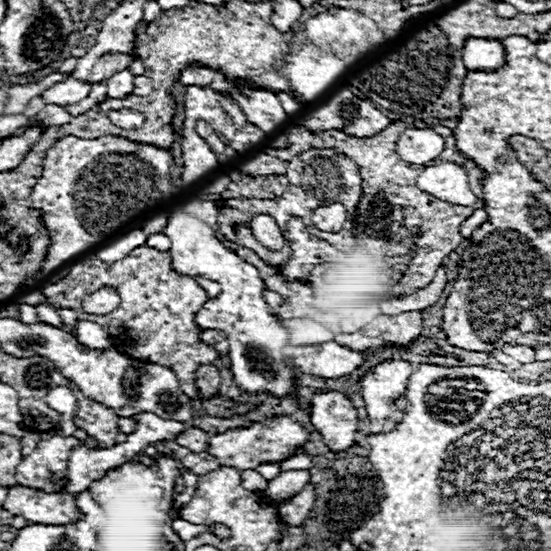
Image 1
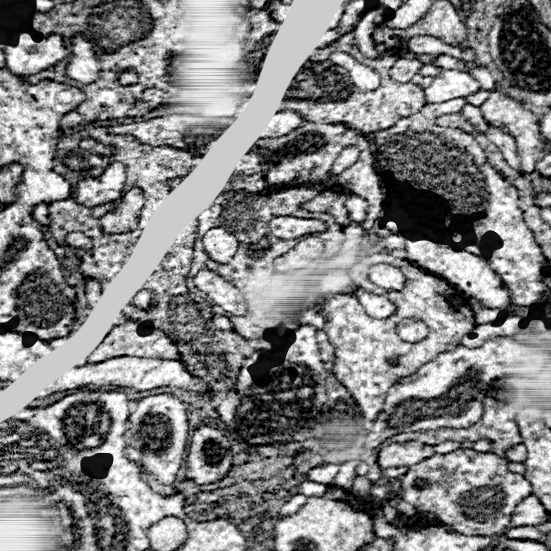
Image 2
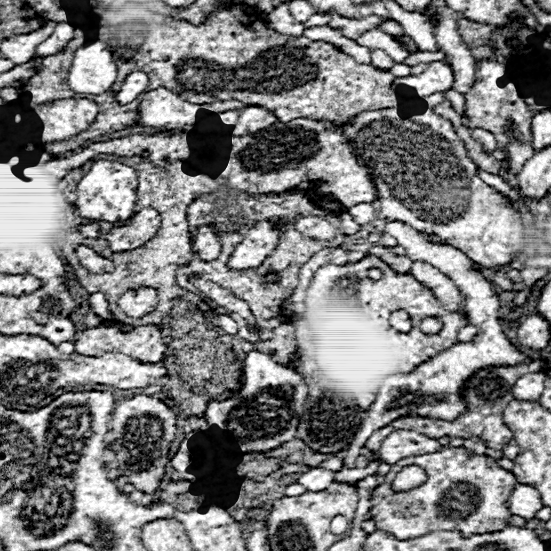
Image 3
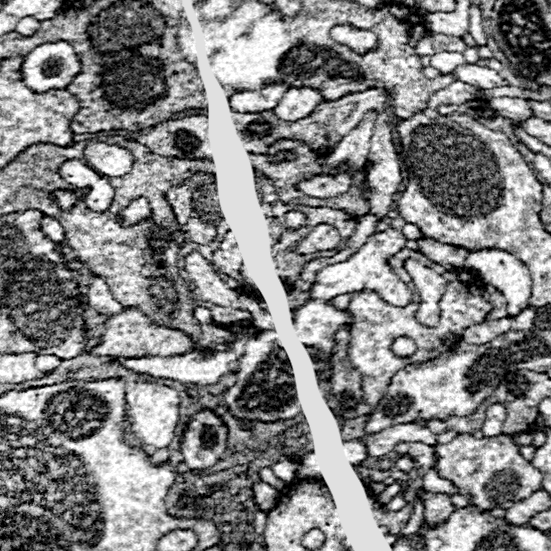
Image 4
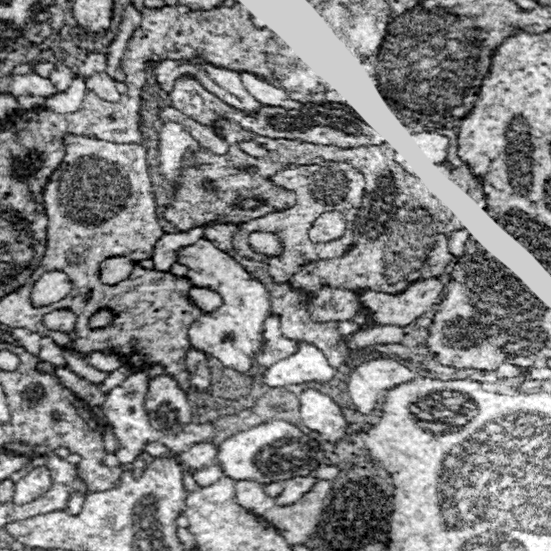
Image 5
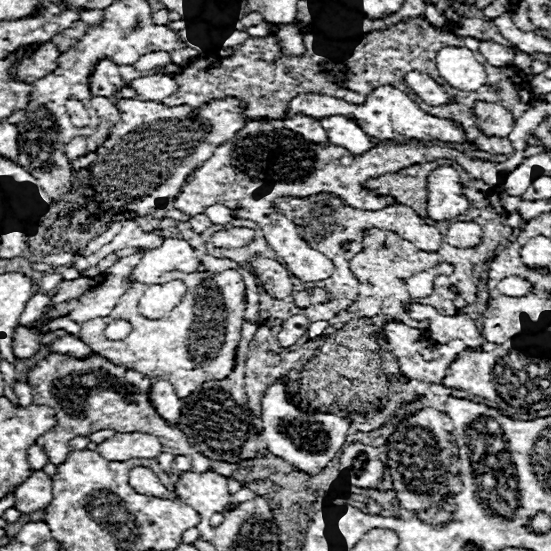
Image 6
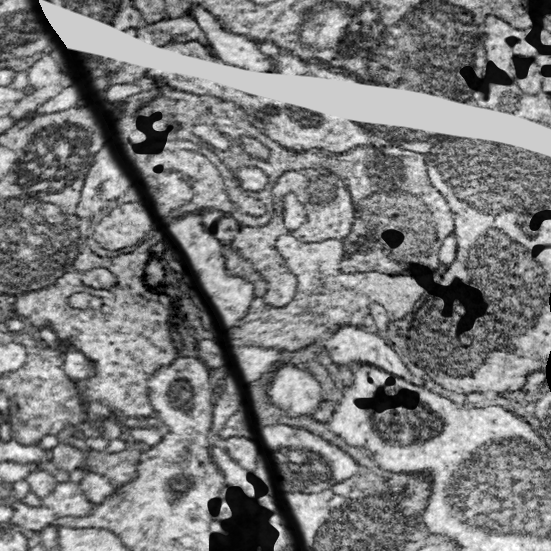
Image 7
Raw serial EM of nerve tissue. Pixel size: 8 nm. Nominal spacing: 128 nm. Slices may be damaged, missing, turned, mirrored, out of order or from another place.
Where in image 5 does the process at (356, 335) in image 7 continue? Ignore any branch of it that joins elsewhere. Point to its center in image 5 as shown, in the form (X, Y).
(368, 381)

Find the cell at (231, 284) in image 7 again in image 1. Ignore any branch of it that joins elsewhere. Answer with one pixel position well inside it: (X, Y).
(255, 337)

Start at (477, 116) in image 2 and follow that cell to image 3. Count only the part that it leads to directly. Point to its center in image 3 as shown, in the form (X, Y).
(457, 101)

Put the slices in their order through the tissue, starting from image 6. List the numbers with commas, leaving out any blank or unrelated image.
6, 3, 2, 4, 1, 5, 7

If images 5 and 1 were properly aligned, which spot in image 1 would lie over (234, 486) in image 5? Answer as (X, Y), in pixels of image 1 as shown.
(237, 472)

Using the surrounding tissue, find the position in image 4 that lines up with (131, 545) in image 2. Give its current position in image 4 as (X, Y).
(111, 540)

